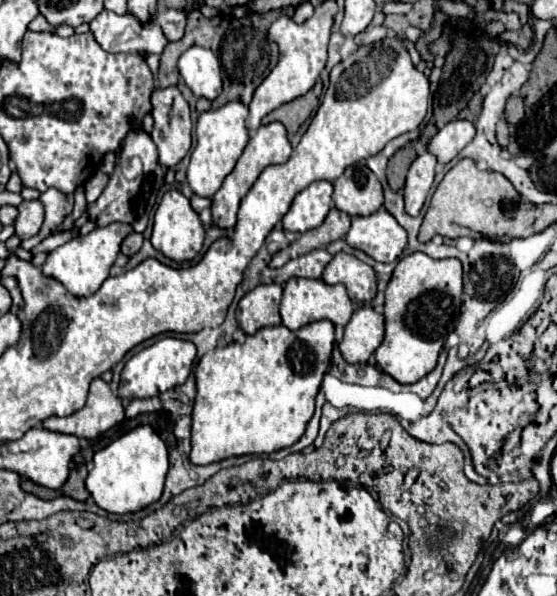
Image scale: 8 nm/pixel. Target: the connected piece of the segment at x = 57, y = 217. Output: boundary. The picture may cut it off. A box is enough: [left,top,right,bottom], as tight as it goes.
[39,189,73,239]

